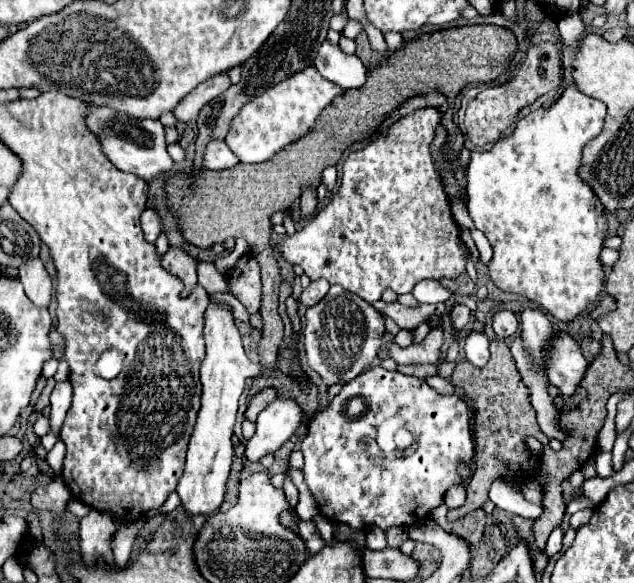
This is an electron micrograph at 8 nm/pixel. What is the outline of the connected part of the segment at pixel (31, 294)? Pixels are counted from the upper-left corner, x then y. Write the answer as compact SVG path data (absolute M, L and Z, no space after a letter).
M39 258L27 260L27 264L19 266L19 280L25 286L27 298L37 306L37 308L49 308L51 302L51 276L47 274L43 262Z

